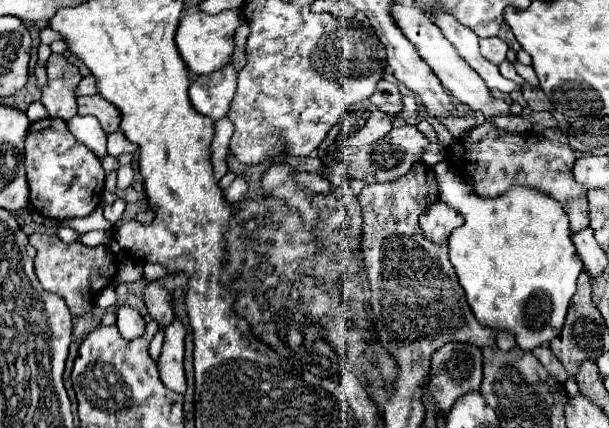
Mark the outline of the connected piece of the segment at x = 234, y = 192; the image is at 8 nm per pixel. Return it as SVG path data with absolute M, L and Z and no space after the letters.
M238 175L234 183L226 189L224 197L228 197L232 203L240 203L242 199L248 199L248 181L242 175Z

